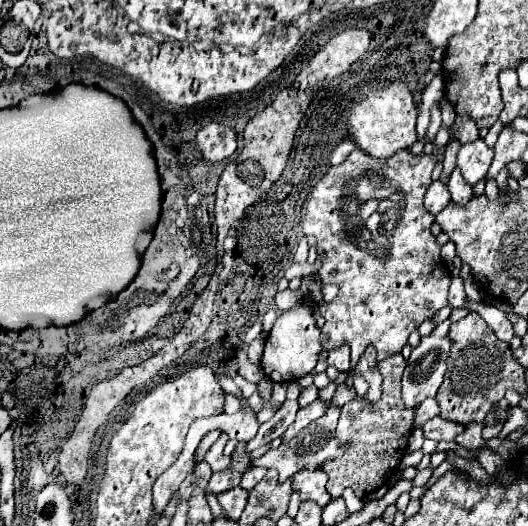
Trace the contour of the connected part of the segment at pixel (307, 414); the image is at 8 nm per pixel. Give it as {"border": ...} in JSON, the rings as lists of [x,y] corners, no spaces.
{"border":[[[317,398],[313,404],[309,404],[305,408],[299,408],[299,412],[295,416],[295,422],[285,430],[283,440],[291,440],[299,430],[303,430],[307,424],[315,422],[317,418],[321,418],[325,412],[327,412],[327,404],[321,398]]]}

